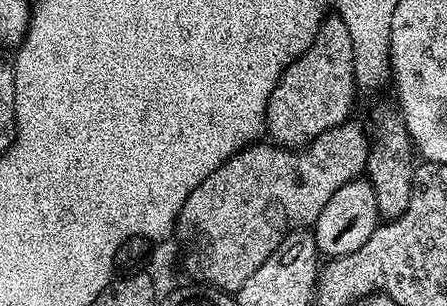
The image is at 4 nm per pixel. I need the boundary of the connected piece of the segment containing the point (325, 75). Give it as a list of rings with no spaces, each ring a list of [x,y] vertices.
[[[327,16],[322,19],[322,27],[316,32],[308,52],[301,54],[280,76],[276,88],[272,88],[272,96],[268,96],[265,133],[271,134],[274,137],[271,139],[279,146],[301,148],[310,143],[316,136],[336,128],[342,123],[338,118],[338,98],[346,98],[348,76],[356,76],[354,41],[348,32],[348,24],[344,24],[342,18]]]

